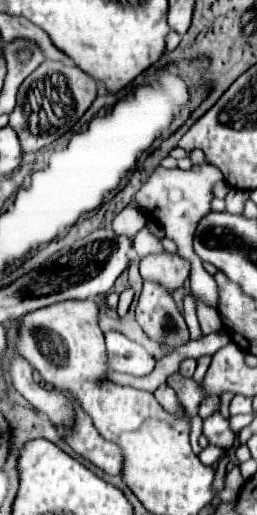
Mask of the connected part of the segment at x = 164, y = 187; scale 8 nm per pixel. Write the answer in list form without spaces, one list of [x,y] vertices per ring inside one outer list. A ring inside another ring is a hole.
[[[194,165],[190,171],[158,167],[150,175],[150,179],[142,185],[142,189],[136,193],[136,201],[140,203],[144,215],[148,219],[154,219],[156,223],[160,223],[164,227],[164,231],[166,231],[166,237],[176,243],[178,255],[182,259],[190,261],[190,287],[192,287],[192,293],[202,297],[212,307],[216,307],[216,301],[218,301],[216,283],[214,283],[214,277],[208,271],[204,271],[202,261],[194,253],[192,239],[194,239],[198,221],[204,215],[210,213],[210,203],[214,199],[212,189],[214,189],[214,185],[218,181],[222,181],[222,173],[214,165]]]

